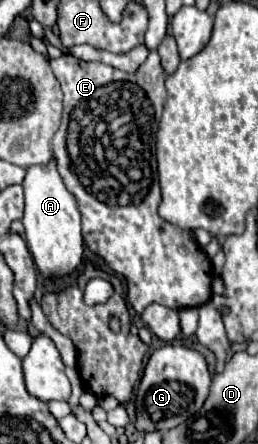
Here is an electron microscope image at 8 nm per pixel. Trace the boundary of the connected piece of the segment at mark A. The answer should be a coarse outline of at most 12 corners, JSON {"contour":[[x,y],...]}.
{"contour":[[57,160],[25,170],[25,240],[45,276],[83,260]]}

